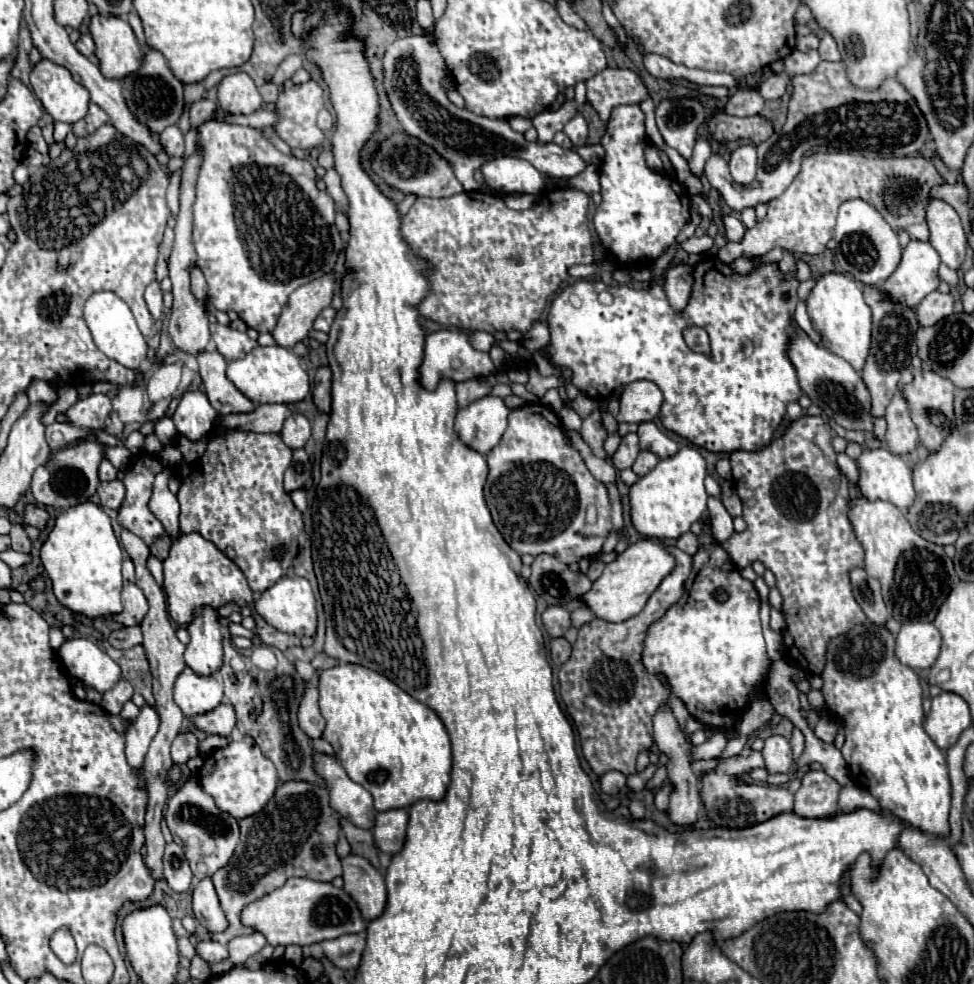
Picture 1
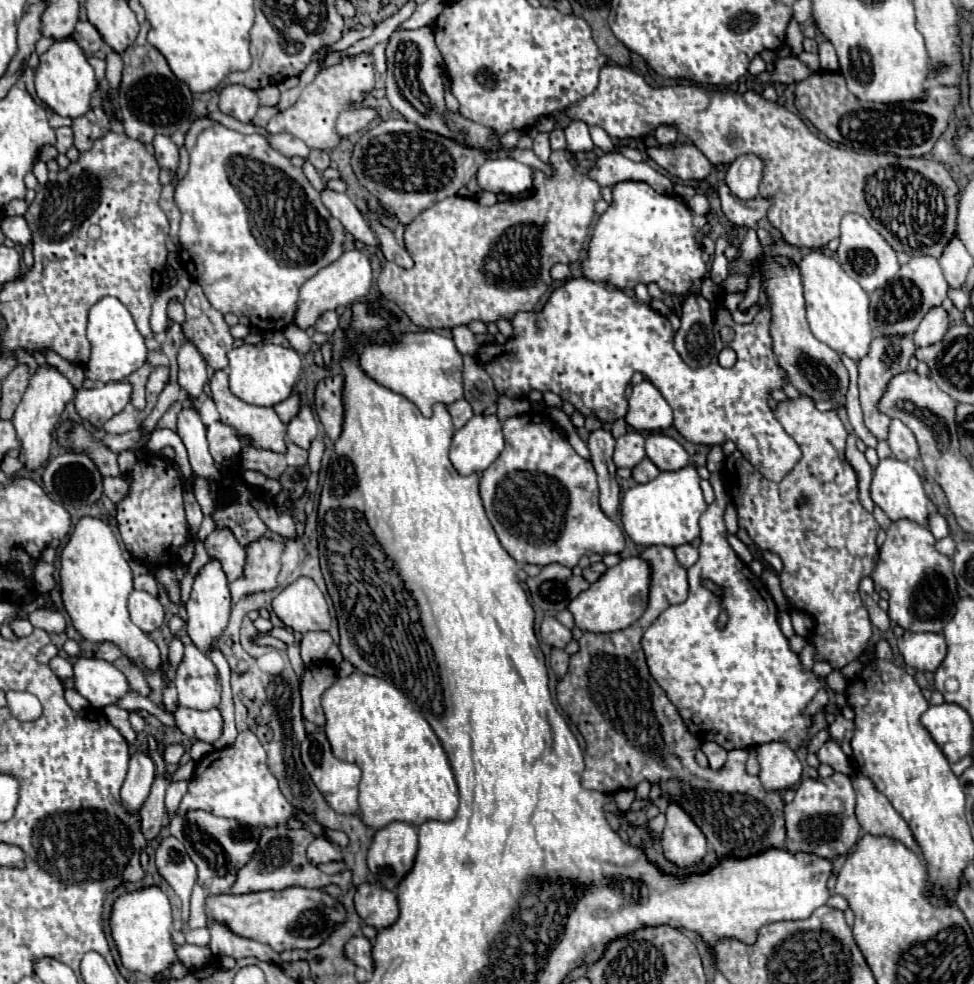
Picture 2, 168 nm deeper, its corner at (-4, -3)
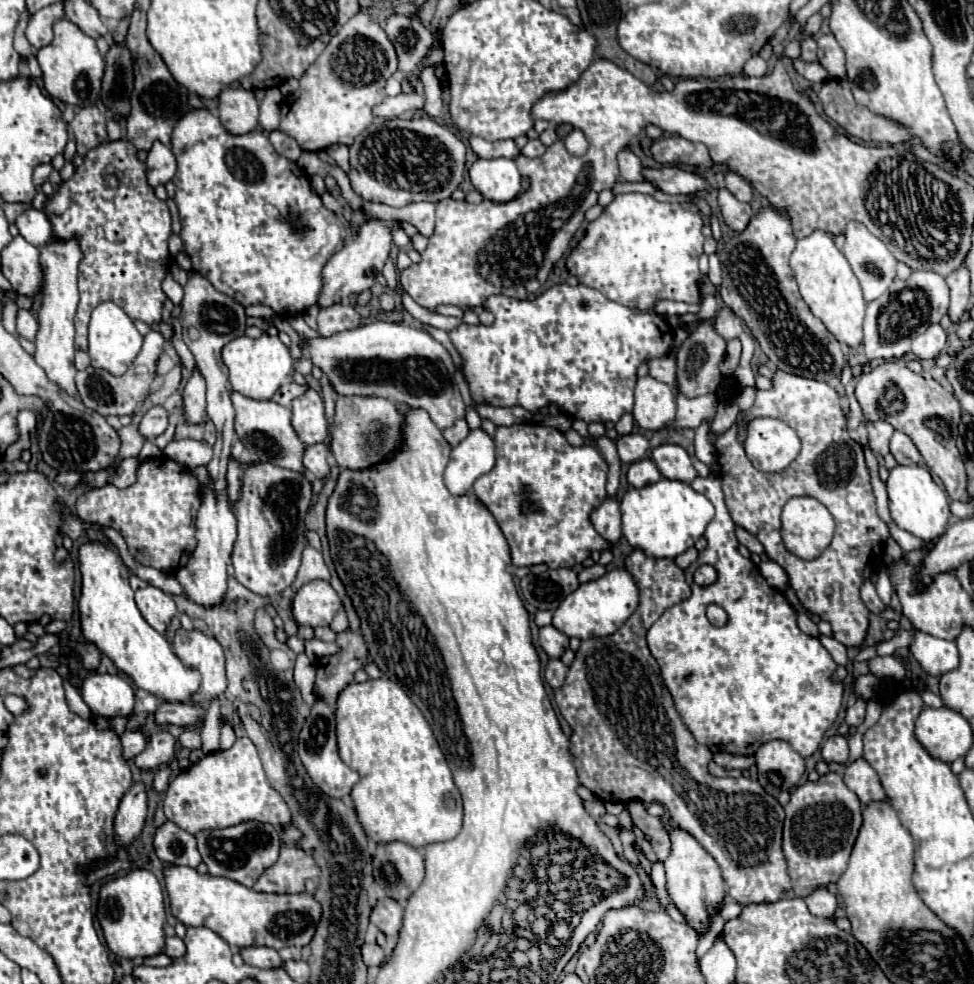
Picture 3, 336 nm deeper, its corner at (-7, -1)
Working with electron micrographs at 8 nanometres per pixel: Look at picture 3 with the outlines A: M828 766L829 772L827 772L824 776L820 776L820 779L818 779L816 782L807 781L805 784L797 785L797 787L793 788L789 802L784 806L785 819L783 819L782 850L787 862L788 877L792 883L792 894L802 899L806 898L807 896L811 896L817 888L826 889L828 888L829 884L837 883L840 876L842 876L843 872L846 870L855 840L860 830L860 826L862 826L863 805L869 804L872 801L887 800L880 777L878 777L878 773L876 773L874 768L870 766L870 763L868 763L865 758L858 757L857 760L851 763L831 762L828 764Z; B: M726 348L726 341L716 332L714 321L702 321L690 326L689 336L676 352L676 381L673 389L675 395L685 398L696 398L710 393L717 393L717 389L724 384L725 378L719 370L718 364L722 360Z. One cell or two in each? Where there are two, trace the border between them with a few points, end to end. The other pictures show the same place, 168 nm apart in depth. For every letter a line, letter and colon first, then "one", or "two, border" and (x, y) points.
A: two, border (829, 771), (837, 773), (863, 804)
B: one

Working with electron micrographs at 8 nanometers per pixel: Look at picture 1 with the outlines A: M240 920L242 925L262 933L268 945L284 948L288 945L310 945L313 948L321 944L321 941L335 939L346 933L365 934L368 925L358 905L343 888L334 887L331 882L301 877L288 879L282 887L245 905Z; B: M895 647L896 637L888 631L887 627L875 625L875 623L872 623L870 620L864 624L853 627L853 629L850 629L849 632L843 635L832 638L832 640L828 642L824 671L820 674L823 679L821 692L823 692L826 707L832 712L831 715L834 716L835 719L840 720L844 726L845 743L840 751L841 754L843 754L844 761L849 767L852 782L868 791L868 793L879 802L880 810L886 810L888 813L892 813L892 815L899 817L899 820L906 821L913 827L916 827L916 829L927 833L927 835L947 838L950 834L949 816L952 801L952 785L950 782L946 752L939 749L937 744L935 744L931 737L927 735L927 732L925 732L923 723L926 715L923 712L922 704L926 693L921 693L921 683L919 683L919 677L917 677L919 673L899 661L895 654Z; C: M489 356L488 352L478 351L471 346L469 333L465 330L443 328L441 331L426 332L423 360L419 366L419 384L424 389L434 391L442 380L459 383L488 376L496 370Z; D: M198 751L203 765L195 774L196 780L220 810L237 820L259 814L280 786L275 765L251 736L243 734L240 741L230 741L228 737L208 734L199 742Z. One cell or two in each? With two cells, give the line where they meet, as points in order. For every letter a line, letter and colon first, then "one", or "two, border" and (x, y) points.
A: one
B: one
C: one
D: two, border (230, 743), (224, 747), (206, 752), (202, 756)

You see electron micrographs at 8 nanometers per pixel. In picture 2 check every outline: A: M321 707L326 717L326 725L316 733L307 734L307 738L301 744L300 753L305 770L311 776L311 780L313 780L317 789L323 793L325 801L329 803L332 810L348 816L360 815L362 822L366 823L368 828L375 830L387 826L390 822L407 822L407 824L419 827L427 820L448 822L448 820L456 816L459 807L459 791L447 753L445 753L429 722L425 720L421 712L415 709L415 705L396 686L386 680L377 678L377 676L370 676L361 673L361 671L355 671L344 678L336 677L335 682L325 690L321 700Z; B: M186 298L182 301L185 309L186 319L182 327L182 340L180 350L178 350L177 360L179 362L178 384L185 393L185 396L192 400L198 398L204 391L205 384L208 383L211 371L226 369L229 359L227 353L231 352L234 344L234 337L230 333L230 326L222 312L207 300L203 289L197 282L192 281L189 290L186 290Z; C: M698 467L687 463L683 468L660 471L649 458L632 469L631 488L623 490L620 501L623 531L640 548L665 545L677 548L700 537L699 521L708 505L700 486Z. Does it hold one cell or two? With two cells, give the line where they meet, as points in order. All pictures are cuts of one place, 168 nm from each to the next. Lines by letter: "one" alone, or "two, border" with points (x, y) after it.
A: two, border (323, 729), (331, 752), (340, 759), (354, 762), (360, 770), (360, 814)
B: two, border (184, 337), (197, 348), (211, 370)
C: two, border (660, 471), (652, 479), (643, 483), (631, 482)

